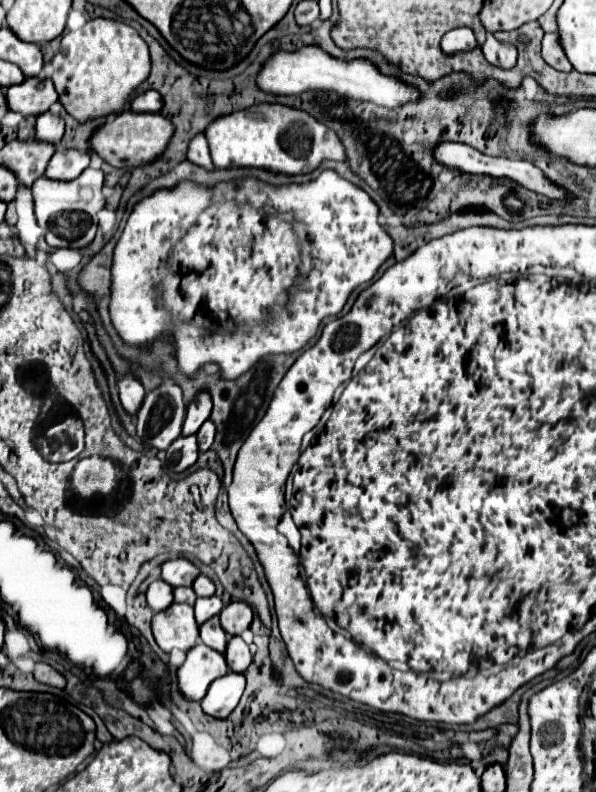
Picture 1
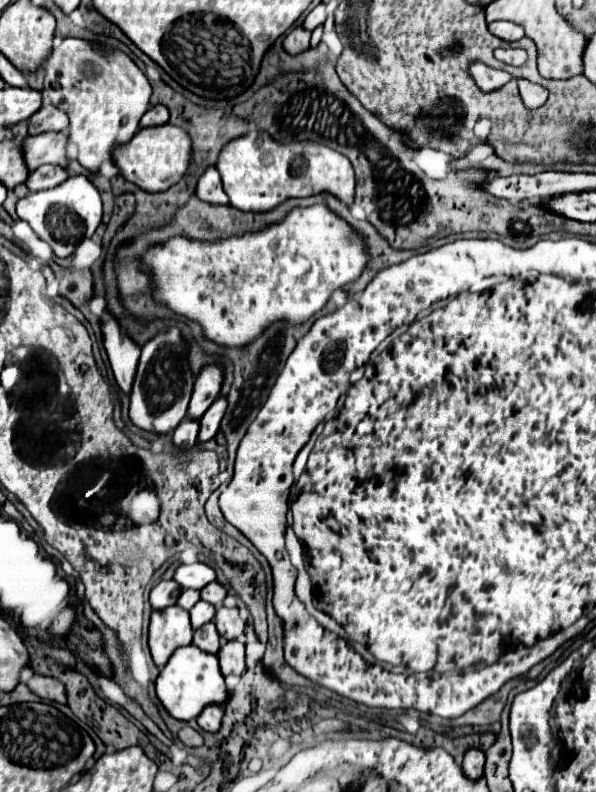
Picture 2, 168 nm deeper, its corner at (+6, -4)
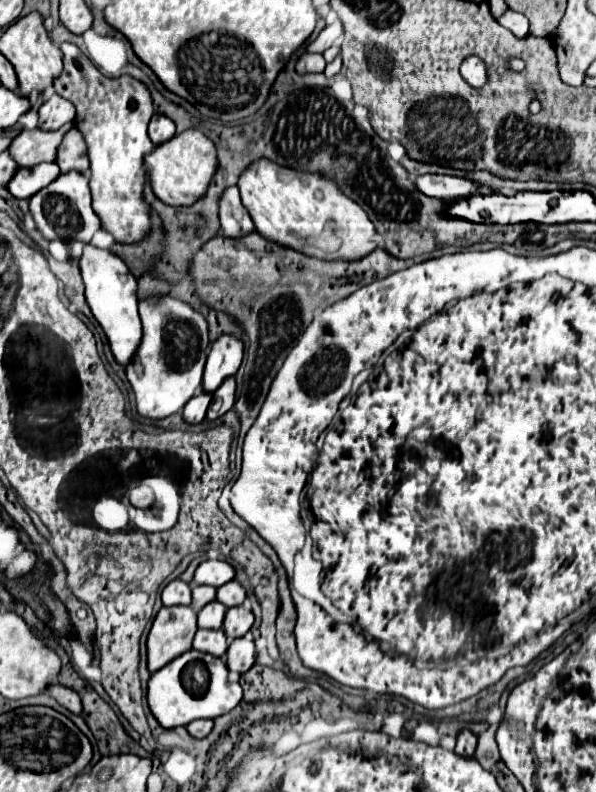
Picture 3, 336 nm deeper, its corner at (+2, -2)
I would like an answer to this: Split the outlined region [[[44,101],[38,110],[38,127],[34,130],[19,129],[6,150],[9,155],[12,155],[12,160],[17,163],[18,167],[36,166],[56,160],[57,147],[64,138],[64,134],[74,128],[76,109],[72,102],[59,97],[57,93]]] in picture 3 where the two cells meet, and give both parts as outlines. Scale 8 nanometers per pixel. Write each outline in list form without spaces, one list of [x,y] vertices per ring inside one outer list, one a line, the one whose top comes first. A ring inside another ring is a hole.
[[[57,93],[44,101],[38,110],[38,128],[54,131],[59,130],[62,126],[74,123],[76,109],[72,102],[59,97]]]
[[[74,123],[54,131],[42,130],[38,127],[34,130],[19,129],[17,135],[12,137],[6,151],[12,155],[12,160],[18,167],[53,162],[56,160],[57,147],[64,138],[64,134],[73,128]]]

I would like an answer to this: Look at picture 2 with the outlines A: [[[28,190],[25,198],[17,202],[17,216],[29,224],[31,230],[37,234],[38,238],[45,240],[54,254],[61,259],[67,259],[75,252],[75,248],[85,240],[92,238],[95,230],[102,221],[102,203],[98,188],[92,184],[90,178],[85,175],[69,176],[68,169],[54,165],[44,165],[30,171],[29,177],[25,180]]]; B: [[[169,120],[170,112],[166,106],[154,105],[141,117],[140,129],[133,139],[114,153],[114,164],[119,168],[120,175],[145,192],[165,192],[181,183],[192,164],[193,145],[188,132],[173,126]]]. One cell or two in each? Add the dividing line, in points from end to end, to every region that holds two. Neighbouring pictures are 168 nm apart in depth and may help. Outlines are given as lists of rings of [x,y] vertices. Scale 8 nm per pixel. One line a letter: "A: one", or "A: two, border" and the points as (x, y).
A: two, border (68, 175), (53, 187), (28, 193)
B: two, border (168, 123), (162, 126), (143, 127), (140, 129)

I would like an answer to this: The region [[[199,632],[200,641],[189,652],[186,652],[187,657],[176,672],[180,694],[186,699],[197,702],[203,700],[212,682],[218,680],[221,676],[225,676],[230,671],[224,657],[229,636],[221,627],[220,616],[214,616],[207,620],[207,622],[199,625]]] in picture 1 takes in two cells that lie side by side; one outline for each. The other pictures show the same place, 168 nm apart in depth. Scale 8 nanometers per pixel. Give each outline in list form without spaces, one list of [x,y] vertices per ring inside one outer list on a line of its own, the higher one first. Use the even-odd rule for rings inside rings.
[[[214,616],[199,625],[200,642],[221,654],[224,654],[229,636],[220,624],[220,616]]]
[[[200,641],[186,653],[185,661],[176,672],[178,690],[184,698],[199,702],[205,697],[211,683],[230,670],[224,654]]]

